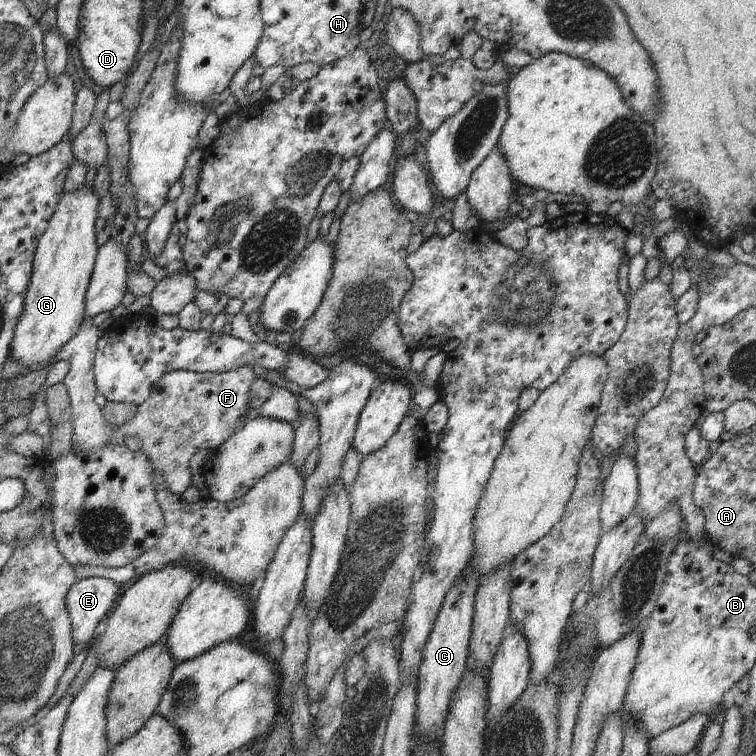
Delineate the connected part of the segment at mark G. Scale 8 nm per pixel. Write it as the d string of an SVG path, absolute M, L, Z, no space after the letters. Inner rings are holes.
M80 187L59 200L48 228L40 237L33 271L26 291L24 310L15 326L9 360L17 365L19 377L51 370L55 356L78 334L85 314L87 291L100 245L95 227L99 196L93 188Z

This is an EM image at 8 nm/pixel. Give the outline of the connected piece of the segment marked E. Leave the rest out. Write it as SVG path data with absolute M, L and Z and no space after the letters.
M88 577L85 579L77 580L69 588L66 593L66 610L68 611L71 627L72 638L75 644L91 644L96 630L96 626L100 624L102 618L109 615L118 598L118 589L120 585L115 583L112 579L105 579L104 577Z

